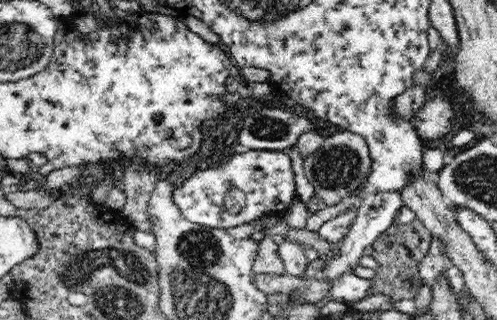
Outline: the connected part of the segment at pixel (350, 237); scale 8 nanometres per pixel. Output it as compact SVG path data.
M389 191L368 194L362 199L362 203L357 208L354 222L350 228L350 232L341 242L339 242L339 256L329 260L323 270L319 273L319 277L327 279L327 281L334 281L343 273L351 272L351 269L357 266L359 259L363 256L363 250L366 246L372 246L373 242L383 234L383 232L390 229L399 214L399 210L403 208L403 199L401 199L401 192Z

